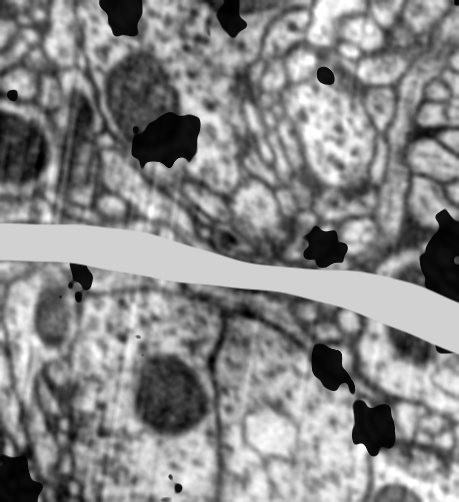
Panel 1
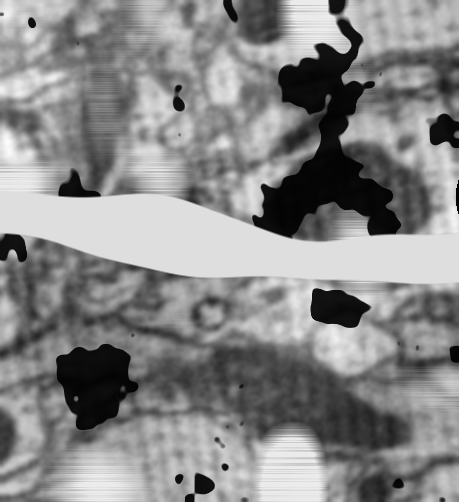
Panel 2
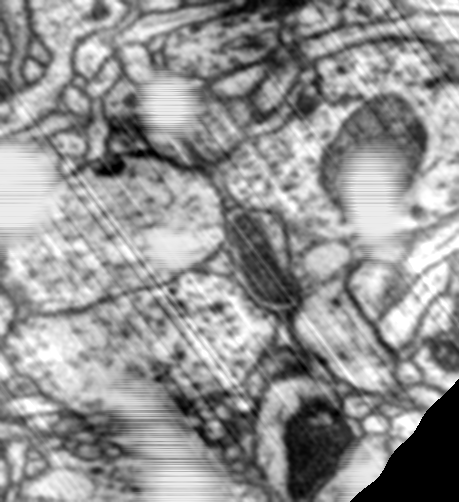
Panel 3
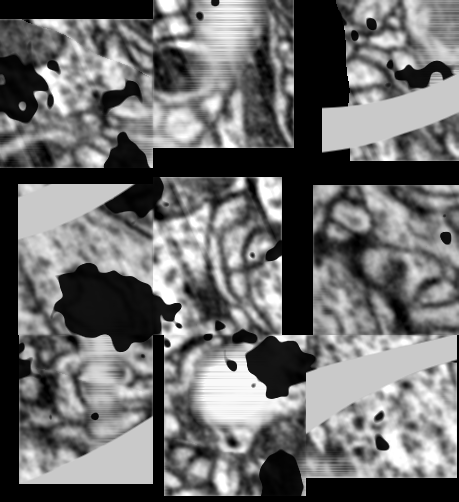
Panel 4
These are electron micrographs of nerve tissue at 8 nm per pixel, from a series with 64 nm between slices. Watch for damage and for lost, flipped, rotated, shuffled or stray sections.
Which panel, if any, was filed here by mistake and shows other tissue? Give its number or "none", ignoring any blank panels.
2

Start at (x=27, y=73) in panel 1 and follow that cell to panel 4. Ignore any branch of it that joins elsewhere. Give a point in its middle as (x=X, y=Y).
(x=163, y=27)

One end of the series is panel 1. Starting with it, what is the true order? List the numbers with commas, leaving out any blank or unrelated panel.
1, 4, 3

